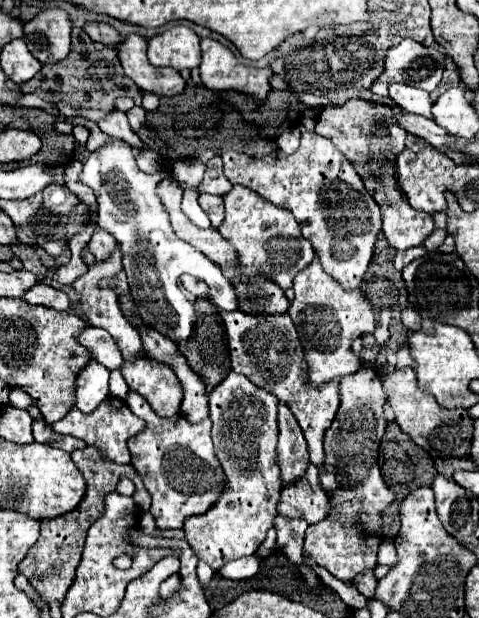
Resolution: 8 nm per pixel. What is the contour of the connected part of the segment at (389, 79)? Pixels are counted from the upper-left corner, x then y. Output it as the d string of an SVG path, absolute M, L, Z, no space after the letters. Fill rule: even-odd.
M404 38L398 46L386 54L386 66L382 76L372 84L372 92L386 96L392 82L404 82L432 92L442 80L444 60L436 48L424 46L412 38Z

